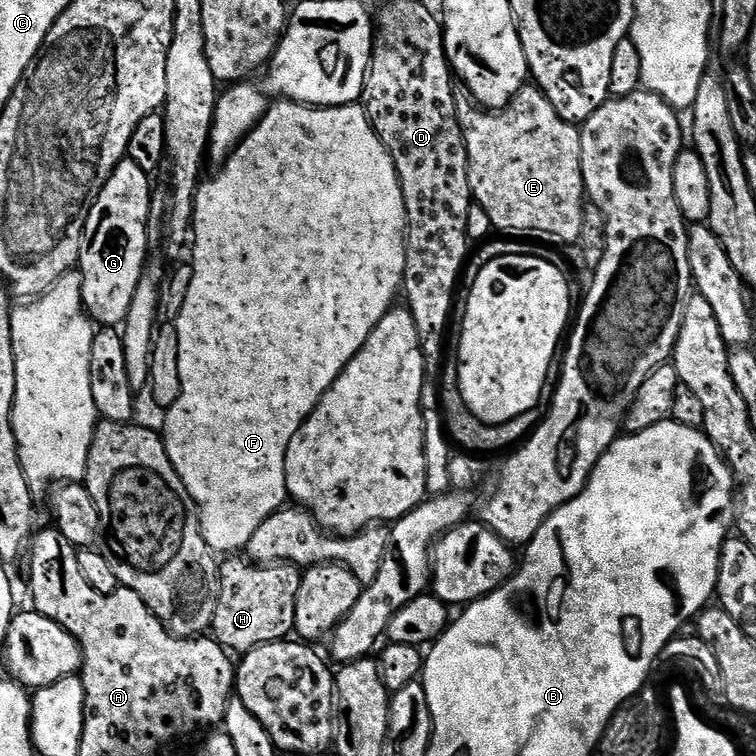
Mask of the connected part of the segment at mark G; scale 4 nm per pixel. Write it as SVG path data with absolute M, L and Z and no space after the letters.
M124 159L114 174L110 174L106 186L102 186L102 194L98 194L88 215L89 221L100 220L100 225L84 245L78 271L82 278L84 307L100 326L123 325L130 302L134 302L134 290L138 290L138 282L150 260L148 220L152 216L154 185L148 181L148 176L139 159Z

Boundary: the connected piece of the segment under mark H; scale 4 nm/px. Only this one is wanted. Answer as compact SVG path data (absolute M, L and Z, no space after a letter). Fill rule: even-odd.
M228 558L225 564L223 561L219 565L220 593L211 626L215 639L232 654L243 654L263 644L287 640L295 633L296 595L302 575L295 564L261 566L240 559L244 558Z

